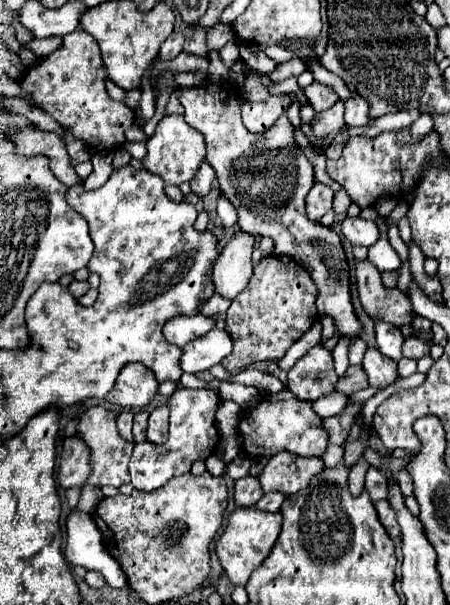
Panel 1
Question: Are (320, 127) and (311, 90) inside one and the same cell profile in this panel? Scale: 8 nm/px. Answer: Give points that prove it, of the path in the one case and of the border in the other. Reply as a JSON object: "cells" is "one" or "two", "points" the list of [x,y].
{"cells":"two","points":[[316,112],[325,111],[326,109],[332,107],[332,105],[335,105],[340,100]]}

